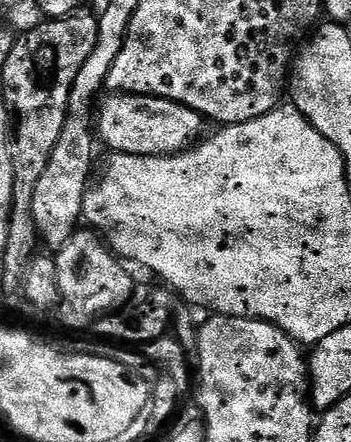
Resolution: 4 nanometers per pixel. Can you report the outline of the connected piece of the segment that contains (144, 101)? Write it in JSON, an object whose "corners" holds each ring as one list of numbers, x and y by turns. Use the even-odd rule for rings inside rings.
{"corners":[[110,93,101,100,96,111,97,138,101,142,103,139,111,152,120,155,175,155,199,142,203,134,202,123,203,115,186,106,185,102,157,99,154,95]]}

